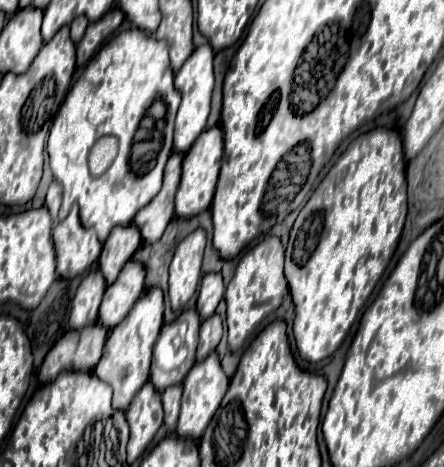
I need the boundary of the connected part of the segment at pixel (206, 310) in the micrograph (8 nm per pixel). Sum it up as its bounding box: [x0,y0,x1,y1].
[196,272,224,320]

